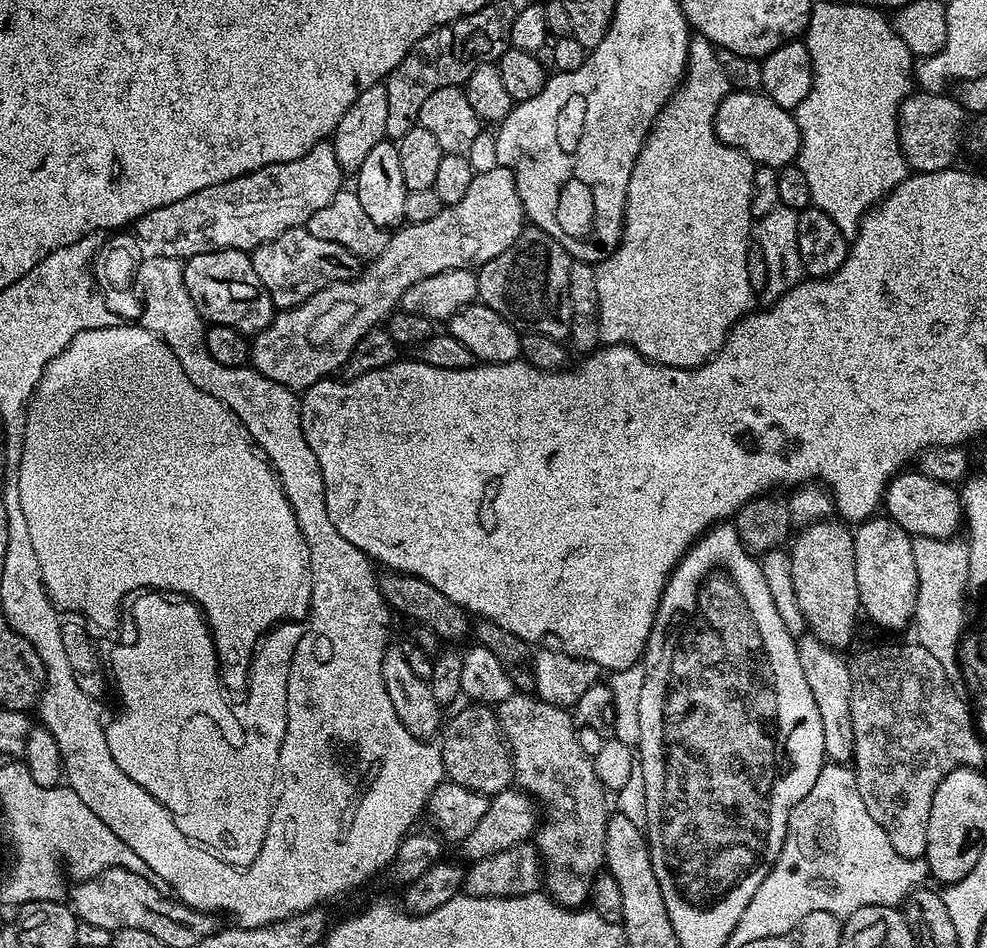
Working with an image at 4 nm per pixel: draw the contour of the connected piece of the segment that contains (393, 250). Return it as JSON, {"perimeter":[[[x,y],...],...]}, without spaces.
{"perimeter":[[[496,167],[492,170],[486,170],[485,173],[476,173],[476,177],[470,182],[469,188],[466,190],[465,196],[462,197],[462,202],[454,202],[447,205],[442,214],[437,214],[436,217],[430,218],[430,222],[418,222],[417,224],[405,223],[403,226],[397,227],[395,231],[389,235],[388,245],[386,250],[382,250],[382,254],[378,254],[375,260],[371,261],[361,271],[359,276],[353,278],[353,280],[339,280],[334,282],[330,286],[326,286],[322,290],[318,290],[318,294],[314,294],[310,298],[306,298],[306,302],[302,302],[298,306],[293,308],[285,308],[277,311],[270,323],[261,331],[255,333],[254,339],[250,344],[250,364],[255,368],[257,372],[262,373],[266,378],[270,378],[274,382],[278,382],[282,386],[291,388],[293,390],[303,390],[314,386],[318,380],[331,377],[333,374],[347,365],[348,360],[352,356],[352,352],[356,349],[356,344],[363,338],[370,329],[383,325],[387,321],[388,317],[393,312],[397,311],[402,294],[406,294],[406,290],[410,290],[410,286],[414,286],[414,282],[422,282],[422,278],[430,278],[434,274],[442,274],[446,270],[454,270],[455,268],[471,268],[475,269],[481,264],[490,262],[494,258],[498,258],[498,254],[502,254],[502,250],[506,250],[511,244],[516,241],[518,234],[524,231],[526,227],[526,217],[524,214],[524,207],[520,201],[520,195],[518,194],[518,186],[516,185],[516,179],[514,174],[509,168]]]}

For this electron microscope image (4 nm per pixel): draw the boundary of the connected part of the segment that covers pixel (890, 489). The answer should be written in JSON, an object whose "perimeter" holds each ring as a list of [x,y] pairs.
{"perimeter":[[[905,470],[899,472],[884,490],[882,508],[887,519],[893,520],[902,530],[906,530],[908,535],[915,538],[917,536],[926,536],[932,539],[951,540],[957,535],[959,528],[962,528],[962,496],[953,485],[946,482],[938,482],[934,478],[926,478],[918,470]]]}

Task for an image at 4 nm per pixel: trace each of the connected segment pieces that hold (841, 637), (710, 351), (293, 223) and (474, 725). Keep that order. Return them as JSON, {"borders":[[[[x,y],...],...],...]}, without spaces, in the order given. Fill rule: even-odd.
{"borders":[[[[829,518],[809,528],[799,529],[795,536],[790,547],[790,570],[794,574],[794,595],[798,597],[798,606],[804,615],[807,631],[817,636],[826,646],[844,650],[856,632],[856,615],[859,617],[862,612],[858,598],[858,578],[854,578],[853,529],[839,519]]],[[[696,34],[689,39],[688,54],[690,67],[684,83],[661,110],[632,167],[621,242],[596,268],[601,341],[628,344],[652,363],[675,368],[696,368],[711,360],[734,325],[754,308],[747,258],[748,239],[754,236],[752,191],[757,165],[716,136],[715,114],[730,91],[720,52],[705,36]]],[[[330,142],[316,144],[306,154],[302,154],[302,158],[294,158],[294,162],[267,164],[258,170],[246,173],[244,176],[239,176],[233,180],[227,180],[226,182],[218,182],[218,186],[206,186],[206,190],[198,190],[198,194],[190,194],[190,198],[182,198],[178,202],[170,202],[170,206],[162,206],[158,210],[154,210],[136,221],[134,231],[140,235],[136,236],[138,237],[139,243],[142,245],[143,251],[147,253],[149,257],[166,256],[168,258],[183,261],[189,256],[197,256],[199,252],[213,252],[219,248],[236,248],[239,252],[251,253],[252,249],[257,248],[260,244],[278,238],[278,234],[282,234],[291,228],[307,225],[310,214],[314,214],[314,210],[322,210],[322,206],[326,206],[326,202],[330,202],[330,198],[334,198],[334,194],[341,192],[343,184],[340,183],[342,183],[343,180],[346,180],[346,173],[338,166],[338,158],[334,154],[334,146]]],[[[475,702],[467,705],[452,721],[445,723],[442,728],[442,737],[439,741],[442,762],[444,763],[445,777],[451,783],[458,786],[466,786],[466,790],[474,790],[478,794],[489,798],[497,796],[507,788],[513,787],[514,777],[512,775],[512,754],[504,739],[504,733],[500,730],[500,719],[496,717],[495,711],[487,704]]]]}

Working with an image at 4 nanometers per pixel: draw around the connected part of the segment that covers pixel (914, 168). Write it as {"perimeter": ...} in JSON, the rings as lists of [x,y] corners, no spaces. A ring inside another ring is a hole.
{"perimeter":[[[913,91],[912,95],[908,96],[900,107],[900,149],[904,151],[909,169],[913,173],[918,173],[937,172],[953,167],[957,163],[956,155],[960,152],[960,139],[966,136],[964,118],[966,118],[966,111],[955,95],[944,92]]]}

